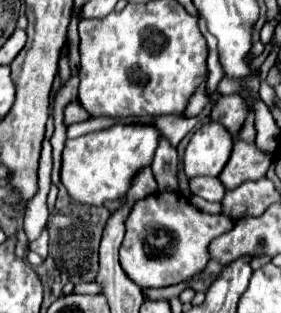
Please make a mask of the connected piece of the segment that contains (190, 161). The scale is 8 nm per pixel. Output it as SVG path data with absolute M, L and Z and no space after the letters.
M208 122L194 132L184 152L184 174L218 176L234 146L232 134L218 122Z

